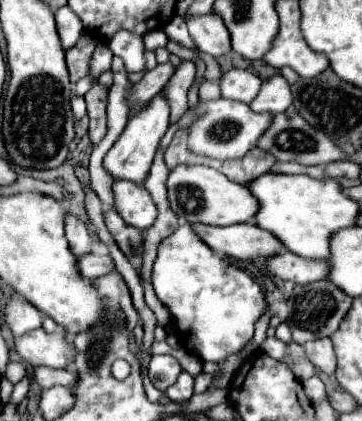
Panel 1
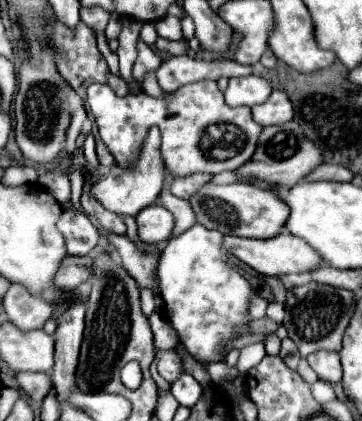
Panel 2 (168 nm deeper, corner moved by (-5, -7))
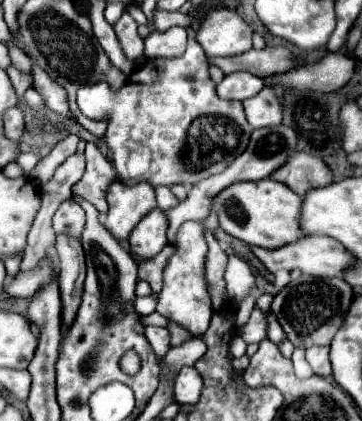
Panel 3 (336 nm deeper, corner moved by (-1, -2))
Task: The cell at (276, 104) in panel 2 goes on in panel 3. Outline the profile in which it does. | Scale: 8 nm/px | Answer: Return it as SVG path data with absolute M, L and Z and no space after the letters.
M264 87L256 97L244 101L246 119L254 129L274 127L282 123L282 103L274 91L274 87Z

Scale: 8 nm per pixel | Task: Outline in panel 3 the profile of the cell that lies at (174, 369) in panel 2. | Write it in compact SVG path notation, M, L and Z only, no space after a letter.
M146 327L146 339L152 345L156 357L164 361L166 353L170 351L170 333L164 327Z

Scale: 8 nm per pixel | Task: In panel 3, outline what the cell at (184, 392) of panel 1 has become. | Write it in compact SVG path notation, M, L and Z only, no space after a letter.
M182 367L176 377L176 401L178 403L196 403L202 391L202 379L194 367Z

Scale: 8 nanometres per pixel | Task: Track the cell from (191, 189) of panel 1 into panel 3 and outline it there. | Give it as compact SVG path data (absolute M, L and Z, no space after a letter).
M262 179L262 181L240 181L234 183L226 189L222 189L214 199L212 199L212 211L218 215L220 227L248 243L248 245L258 245L266 249L276 249L286 243L296 241L304 233L298 227L298 215L300 215L300 197L284 187L284 183L278 183L274 179Z

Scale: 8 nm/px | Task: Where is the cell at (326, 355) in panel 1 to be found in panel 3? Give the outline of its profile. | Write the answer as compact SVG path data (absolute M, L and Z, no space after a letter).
M310 347L306 349L306 361L314 369L316 375L320 377L330 377L332 375L332 365L330 365L330 347Z

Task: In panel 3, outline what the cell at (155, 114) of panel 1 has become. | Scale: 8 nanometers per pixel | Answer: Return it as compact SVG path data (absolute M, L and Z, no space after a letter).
M116 179L106 191L106 199L110 205L110 211L106 215L106 227L118 241L128 239L130 231L138 225L138 221L156 207L154 187L150 183L124 187L124 183Z

